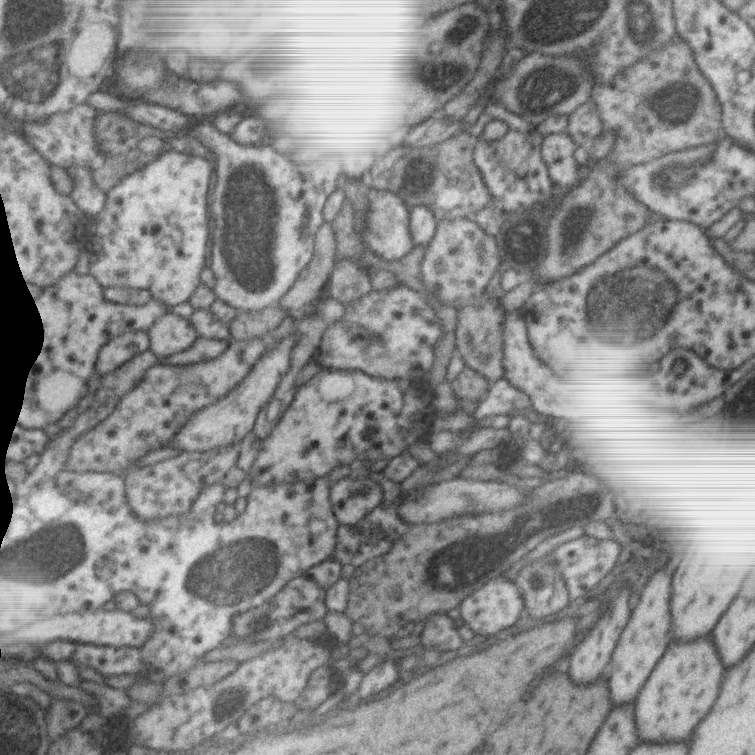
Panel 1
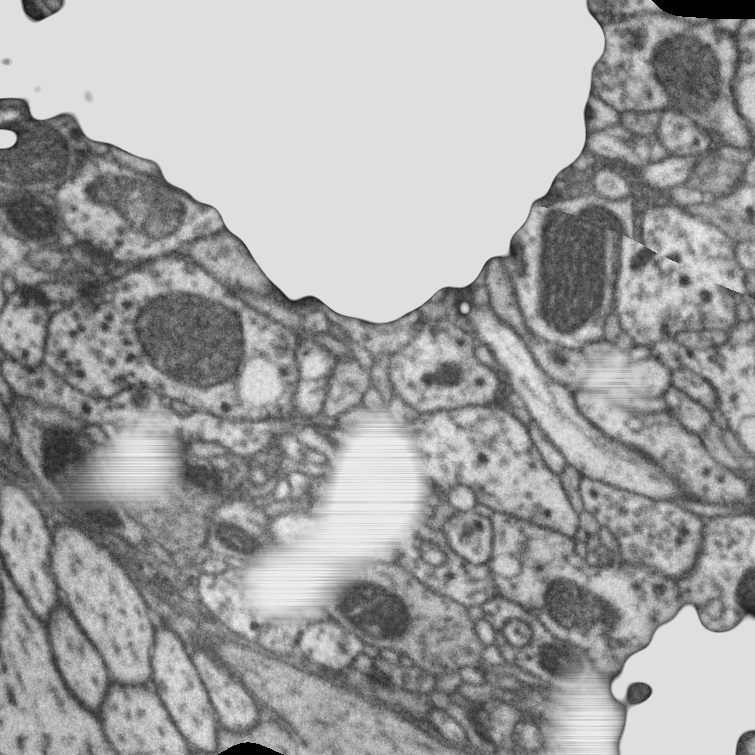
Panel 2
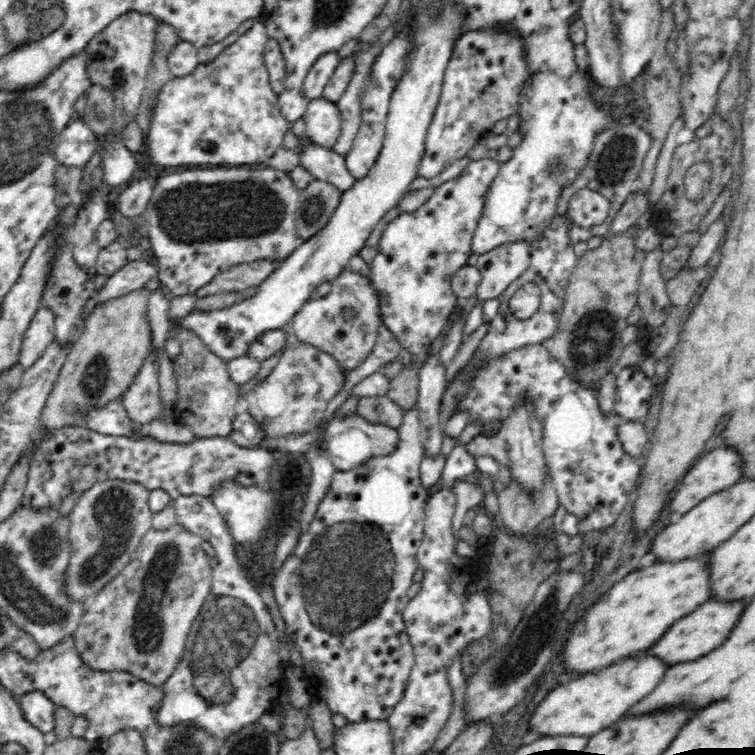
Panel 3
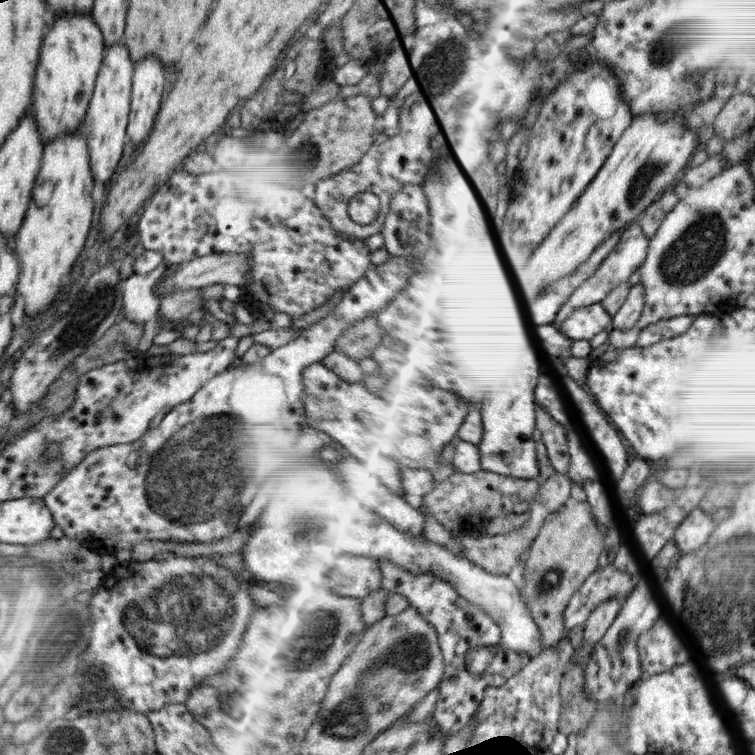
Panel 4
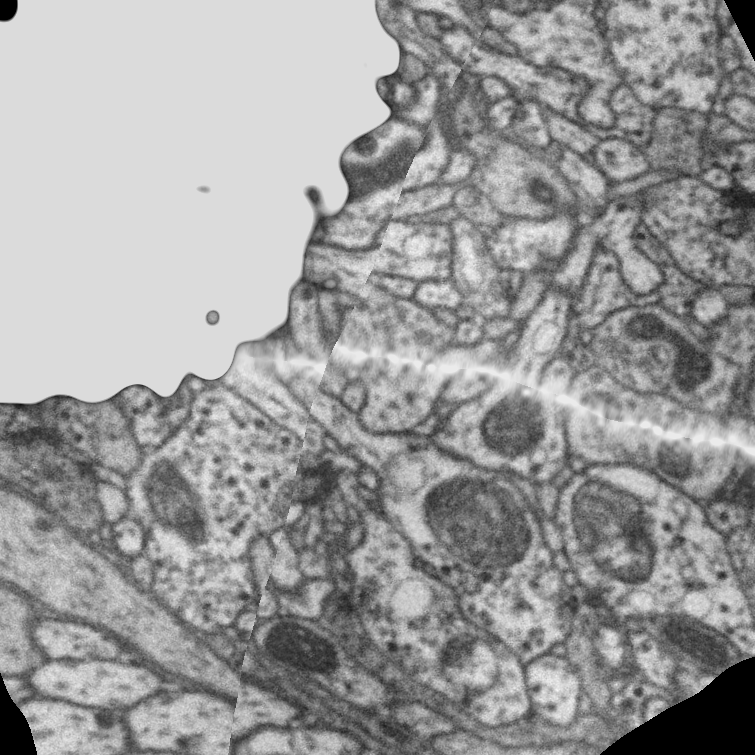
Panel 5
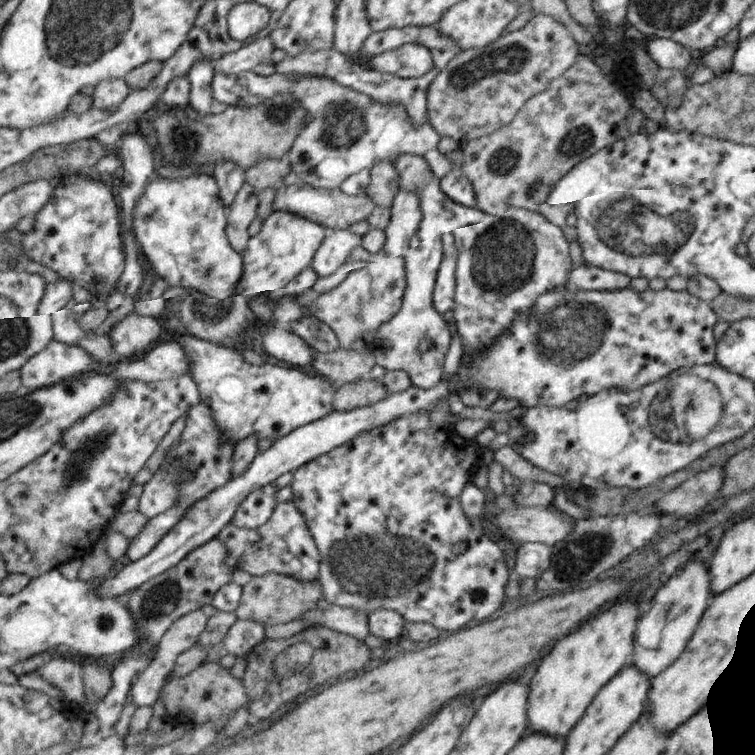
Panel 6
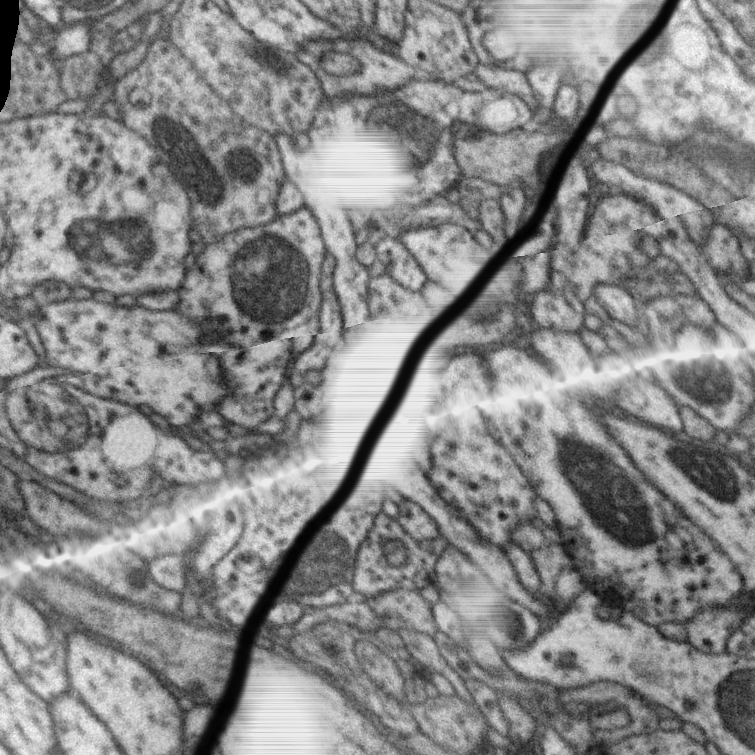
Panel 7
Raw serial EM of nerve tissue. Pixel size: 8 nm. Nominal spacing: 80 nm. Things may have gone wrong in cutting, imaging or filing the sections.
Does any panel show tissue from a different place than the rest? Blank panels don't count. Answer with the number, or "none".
none

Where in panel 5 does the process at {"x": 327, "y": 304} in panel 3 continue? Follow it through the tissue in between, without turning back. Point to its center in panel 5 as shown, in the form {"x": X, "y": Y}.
{"x": 305, "y": 327}

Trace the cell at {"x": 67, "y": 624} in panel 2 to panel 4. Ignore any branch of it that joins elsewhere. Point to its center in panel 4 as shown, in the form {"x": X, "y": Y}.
{"x": 10, "y": 178}

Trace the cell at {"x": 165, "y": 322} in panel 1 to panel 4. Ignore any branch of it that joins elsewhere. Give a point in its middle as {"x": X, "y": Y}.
{"x": 582, "y": 323}

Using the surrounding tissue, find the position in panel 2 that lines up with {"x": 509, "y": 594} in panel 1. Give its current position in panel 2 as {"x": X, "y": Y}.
{"x": 311, "y": 631}

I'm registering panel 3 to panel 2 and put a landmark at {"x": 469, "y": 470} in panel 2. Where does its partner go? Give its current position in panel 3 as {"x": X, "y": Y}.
{"x": 439, "y": 277}

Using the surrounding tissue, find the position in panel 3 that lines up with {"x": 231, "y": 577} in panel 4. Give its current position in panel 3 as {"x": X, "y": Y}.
{"x": 247, "y": 594}

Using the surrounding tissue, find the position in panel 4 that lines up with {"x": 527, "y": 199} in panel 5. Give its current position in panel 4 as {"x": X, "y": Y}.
{"x": 555, "y": 550}

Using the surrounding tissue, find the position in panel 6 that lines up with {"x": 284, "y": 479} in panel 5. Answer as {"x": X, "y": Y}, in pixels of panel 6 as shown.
{"x": 414, "y": 460}

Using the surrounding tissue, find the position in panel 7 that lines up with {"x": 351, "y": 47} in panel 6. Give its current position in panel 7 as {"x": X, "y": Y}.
{"x": 395, "y": 60}

